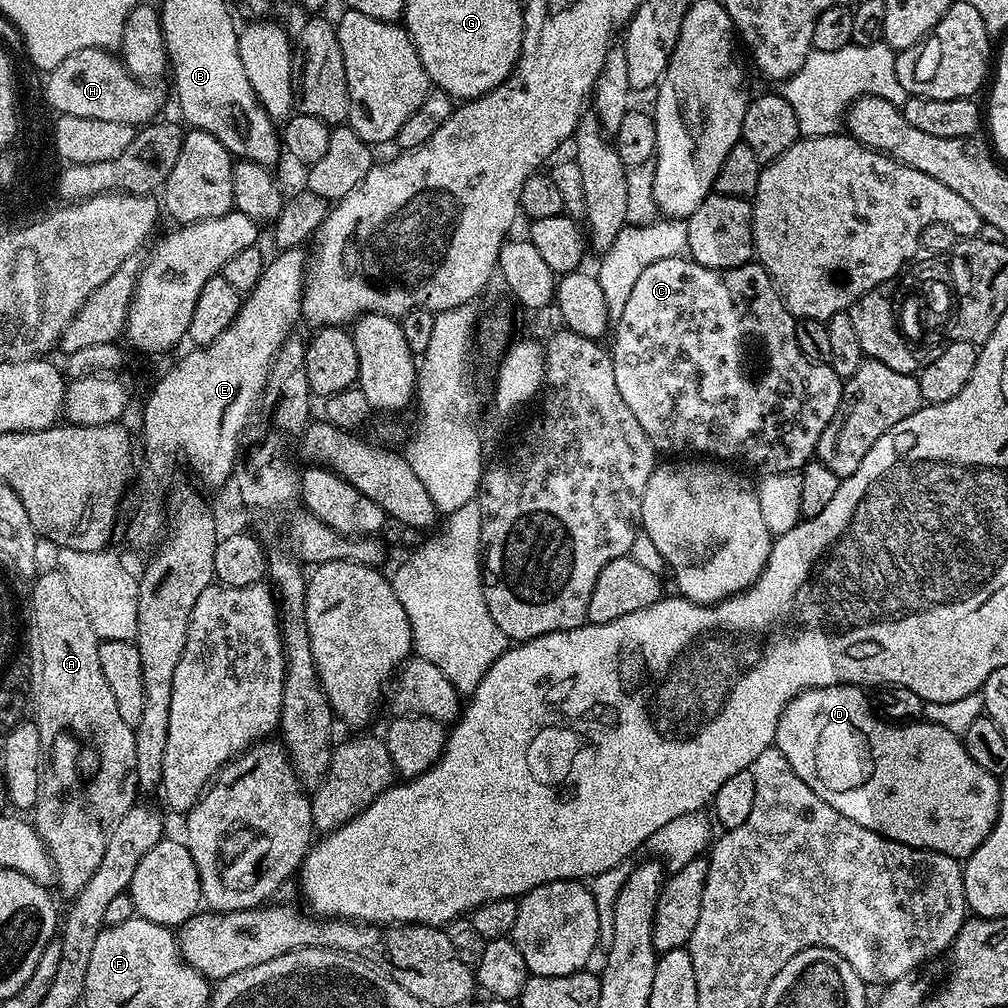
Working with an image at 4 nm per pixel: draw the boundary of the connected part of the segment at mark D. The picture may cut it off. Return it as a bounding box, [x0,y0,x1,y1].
[774,684,1000,858]

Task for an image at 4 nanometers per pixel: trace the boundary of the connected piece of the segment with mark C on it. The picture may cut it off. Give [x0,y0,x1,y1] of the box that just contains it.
[610,256,844,474]

